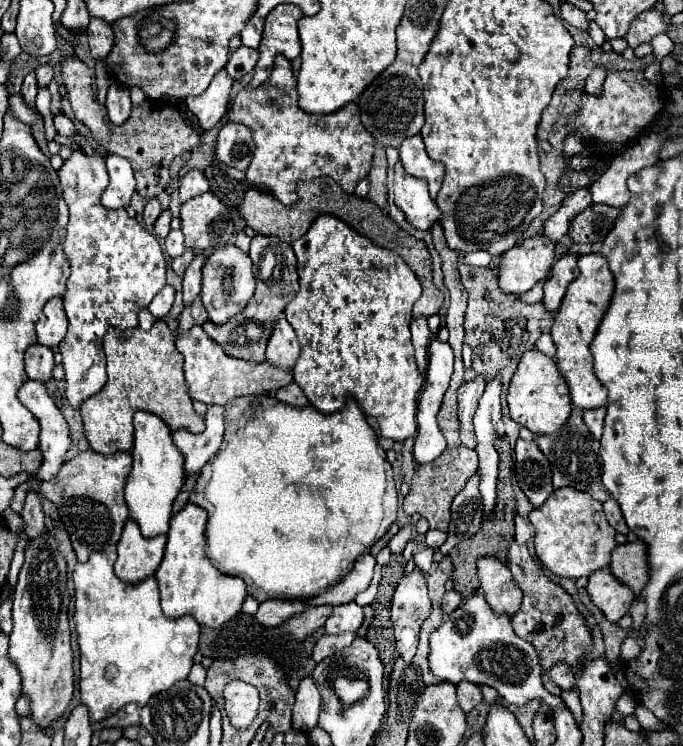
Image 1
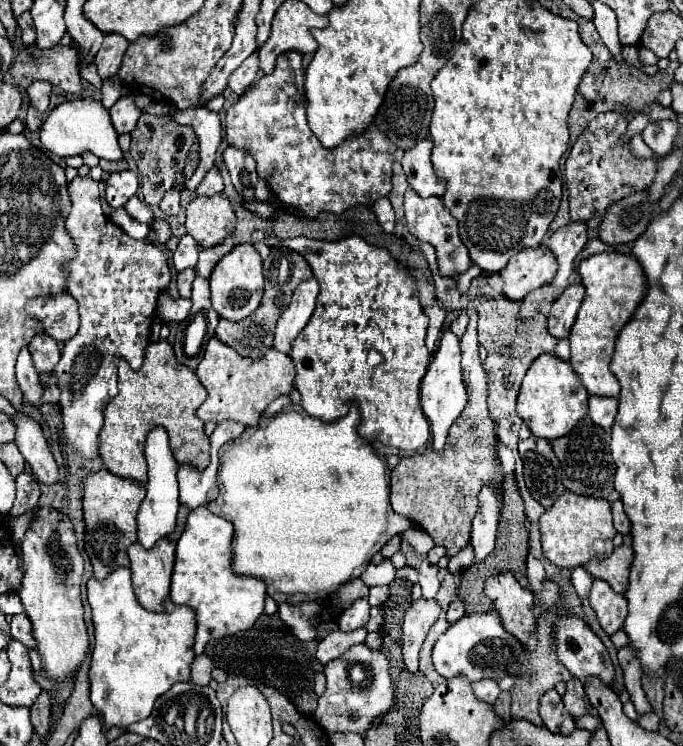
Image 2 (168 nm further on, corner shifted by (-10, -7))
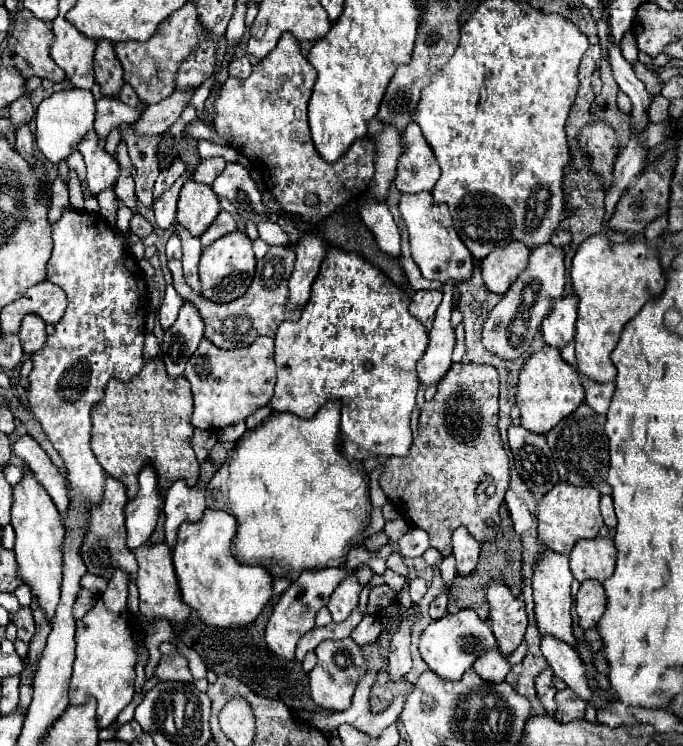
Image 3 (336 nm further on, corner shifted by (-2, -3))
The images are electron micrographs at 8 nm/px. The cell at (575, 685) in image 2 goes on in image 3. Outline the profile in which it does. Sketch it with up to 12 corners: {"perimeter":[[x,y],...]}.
{"perimeter":[[571,689],[557,691],[555,719],[583,719],[587,703]]}

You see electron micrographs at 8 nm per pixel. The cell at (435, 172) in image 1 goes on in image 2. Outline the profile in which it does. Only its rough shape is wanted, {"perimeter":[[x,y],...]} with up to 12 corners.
{"perimeter":[[431,139],[401,157],[409,185],[421,197],[441,197],[443,179],[433,171]]}

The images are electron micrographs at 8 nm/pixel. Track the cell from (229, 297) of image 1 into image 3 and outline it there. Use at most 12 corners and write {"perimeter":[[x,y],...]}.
{"perimeter":[[245,233],[209,245],[199,261],[201,295],[231,303],[255,275]]}

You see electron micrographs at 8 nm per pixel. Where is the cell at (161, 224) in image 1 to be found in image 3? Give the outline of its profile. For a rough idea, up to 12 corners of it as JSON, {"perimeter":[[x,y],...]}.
{"perimeter":[[141,213],[131,219],[131,233],[141,239],[153,233],[153,225]]}

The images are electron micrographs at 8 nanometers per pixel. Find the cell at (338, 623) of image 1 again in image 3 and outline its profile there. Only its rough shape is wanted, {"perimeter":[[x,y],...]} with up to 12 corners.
{"perimeter":[[349,575],[327,607],[335,623],[345,621],[359,603],[361,585]]}

